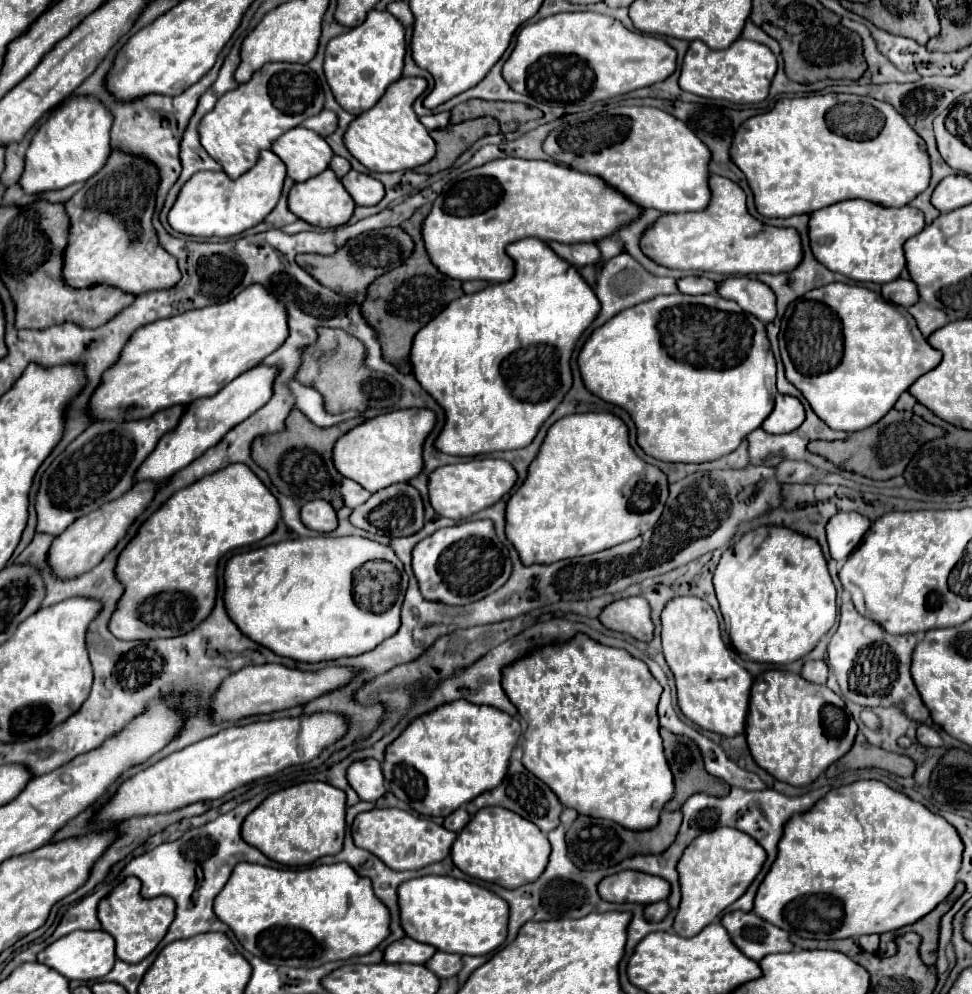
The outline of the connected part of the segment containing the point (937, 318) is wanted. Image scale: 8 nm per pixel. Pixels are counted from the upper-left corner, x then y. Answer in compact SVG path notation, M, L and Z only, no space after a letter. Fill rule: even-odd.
M924 300L916 302L914 308L910 308L908 312L916 318L920 332L922 332L926 338L928 338L932 332L936 332L938 328L942 328L942 326L948 324L946 312L938 312L938 308L930 308L930 304L926 304Z

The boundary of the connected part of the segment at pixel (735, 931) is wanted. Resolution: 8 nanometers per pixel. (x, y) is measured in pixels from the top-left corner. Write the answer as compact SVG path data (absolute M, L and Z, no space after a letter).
M728 912L720 922L726 926L732 942L742 948L742 954L756 962L768 954L794 950L788 932L762 920L756 912Z

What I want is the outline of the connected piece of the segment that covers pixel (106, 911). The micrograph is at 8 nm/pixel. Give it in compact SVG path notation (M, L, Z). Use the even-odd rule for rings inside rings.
M136 876L126 878L118 884L98 906L98 918L102 928L116 940L116 956L128 964L142 962L164 938L168 926L174 920L176 904L168 896L158 898L142 898L140 896L140 880Z

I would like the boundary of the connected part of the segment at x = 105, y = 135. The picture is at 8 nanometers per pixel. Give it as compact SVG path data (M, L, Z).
M70 96L50 112L50 118L38 128L26 152L26 168L20 184L26 192L44 192L66 188L74 182L86 182L108 160L112 112L96 96Z

